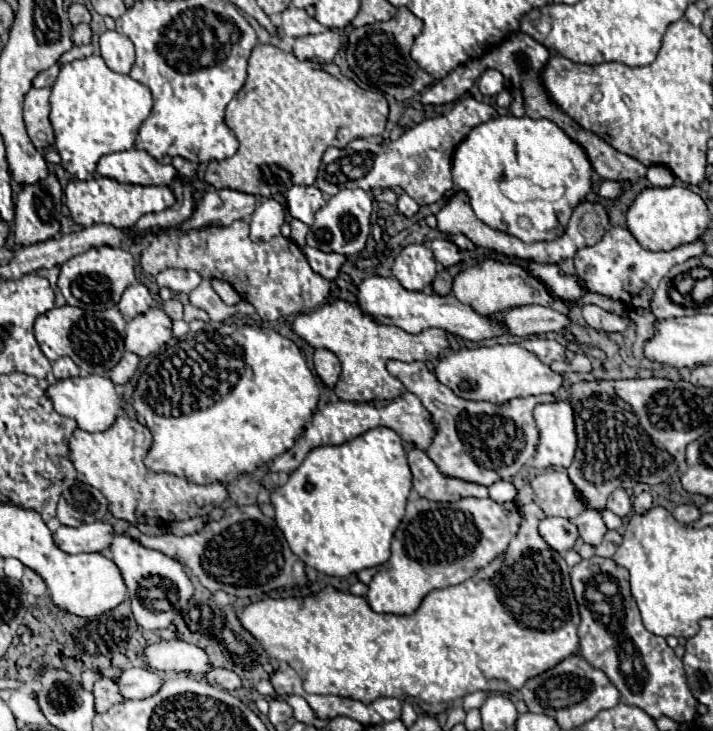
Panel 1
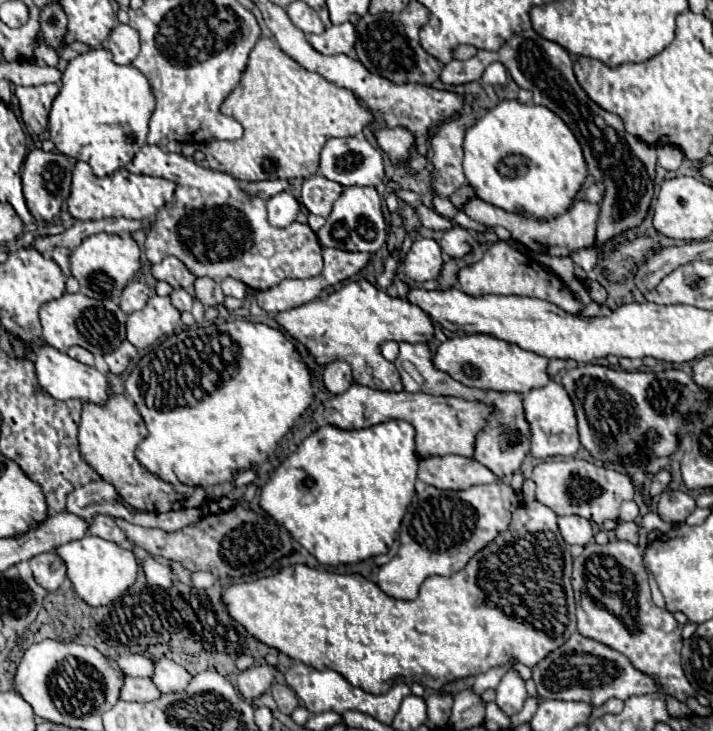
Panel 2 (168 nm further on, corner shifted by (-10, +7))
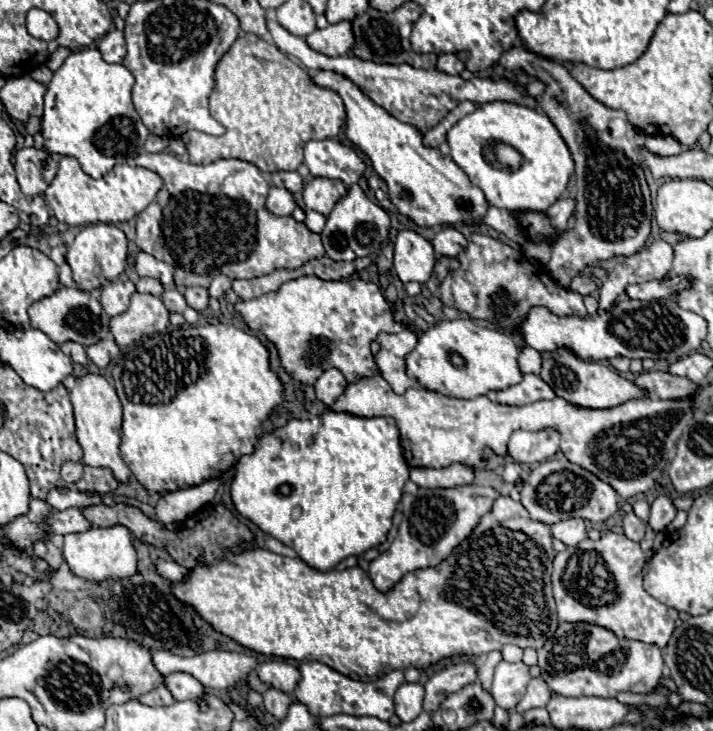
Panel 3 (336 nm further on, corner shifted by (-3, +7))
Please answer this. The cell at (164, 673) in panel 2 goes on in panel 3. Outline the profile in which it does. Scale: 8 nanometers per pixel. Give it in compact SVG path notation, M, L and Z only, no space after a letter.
M170 673L164 677L164 683L176 701L200 697L200 693L204 693L202 683L190 673Z

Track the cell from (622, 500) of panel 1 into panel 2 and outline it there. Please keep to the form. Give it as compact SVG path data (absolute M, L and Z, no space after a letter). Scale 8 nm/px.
M555 459L555 461L543 461L533 469L531 477L537 485L535 497L539 503L553 509L557 515L579 515L589 521L595 521L601 525L605 519L617 521L619 507L623 501L633 499L635 487L631 479L615 469L597 467L589 461L581 459Z

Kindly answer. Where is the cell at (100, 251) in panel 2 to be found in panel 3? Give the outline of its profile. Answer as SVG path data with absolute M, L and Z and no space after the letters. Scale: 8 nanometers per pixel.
M96 223L96 225L86 225L76 233L72 245L68 247L66 263L72 269L76 287L80 291L94 291L100 289L104 283L118 279L118 275L126 267L126 257L128 257L128 241L124 231L120 231L116 225Z

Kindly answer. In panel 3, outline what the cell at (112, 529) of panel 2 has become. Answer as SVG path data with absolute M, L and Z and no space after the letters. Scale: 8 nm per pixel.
M66 509L50 513L50 531L54 535L68 535L68 533L82 533L92 529L92 523L84 517L80 509Z

